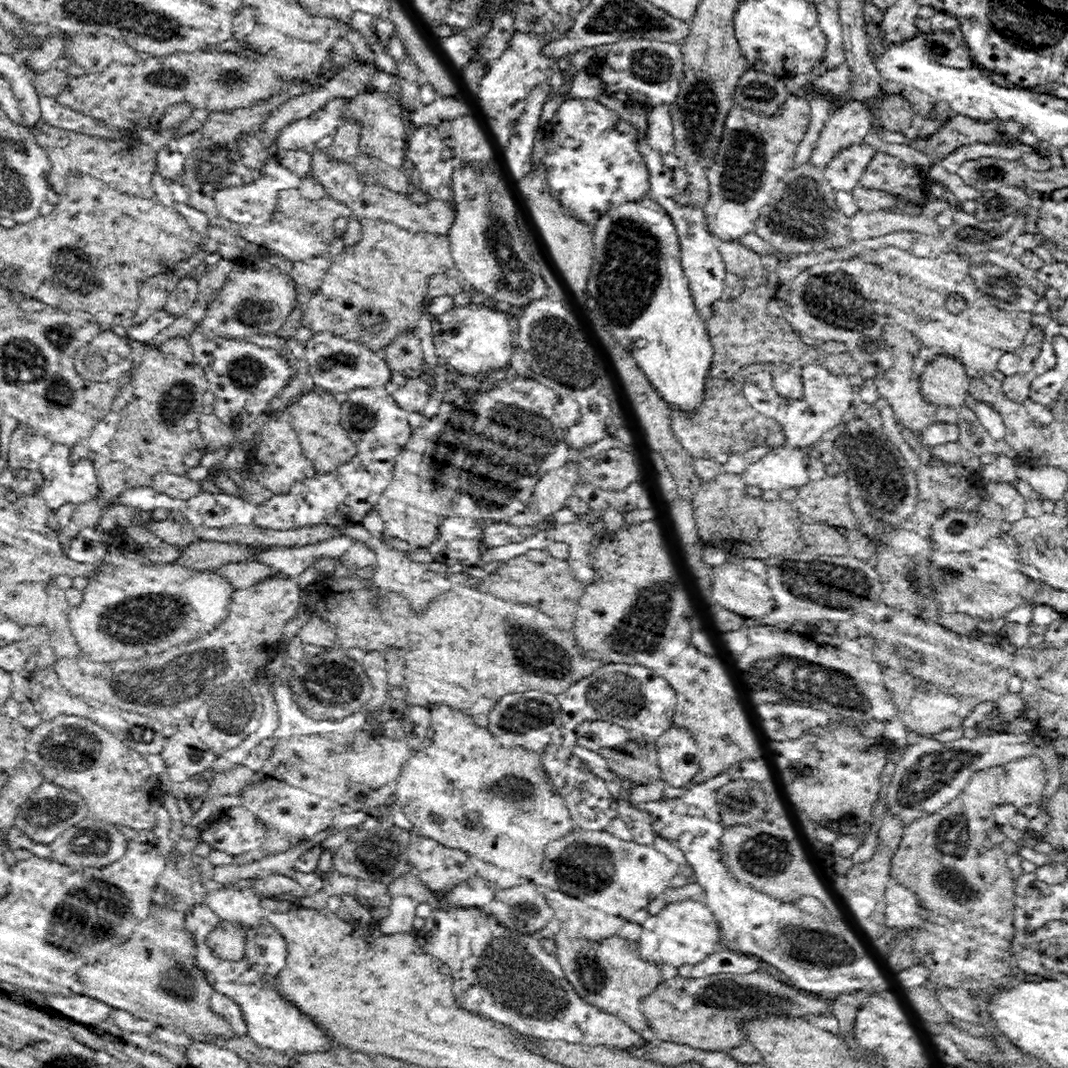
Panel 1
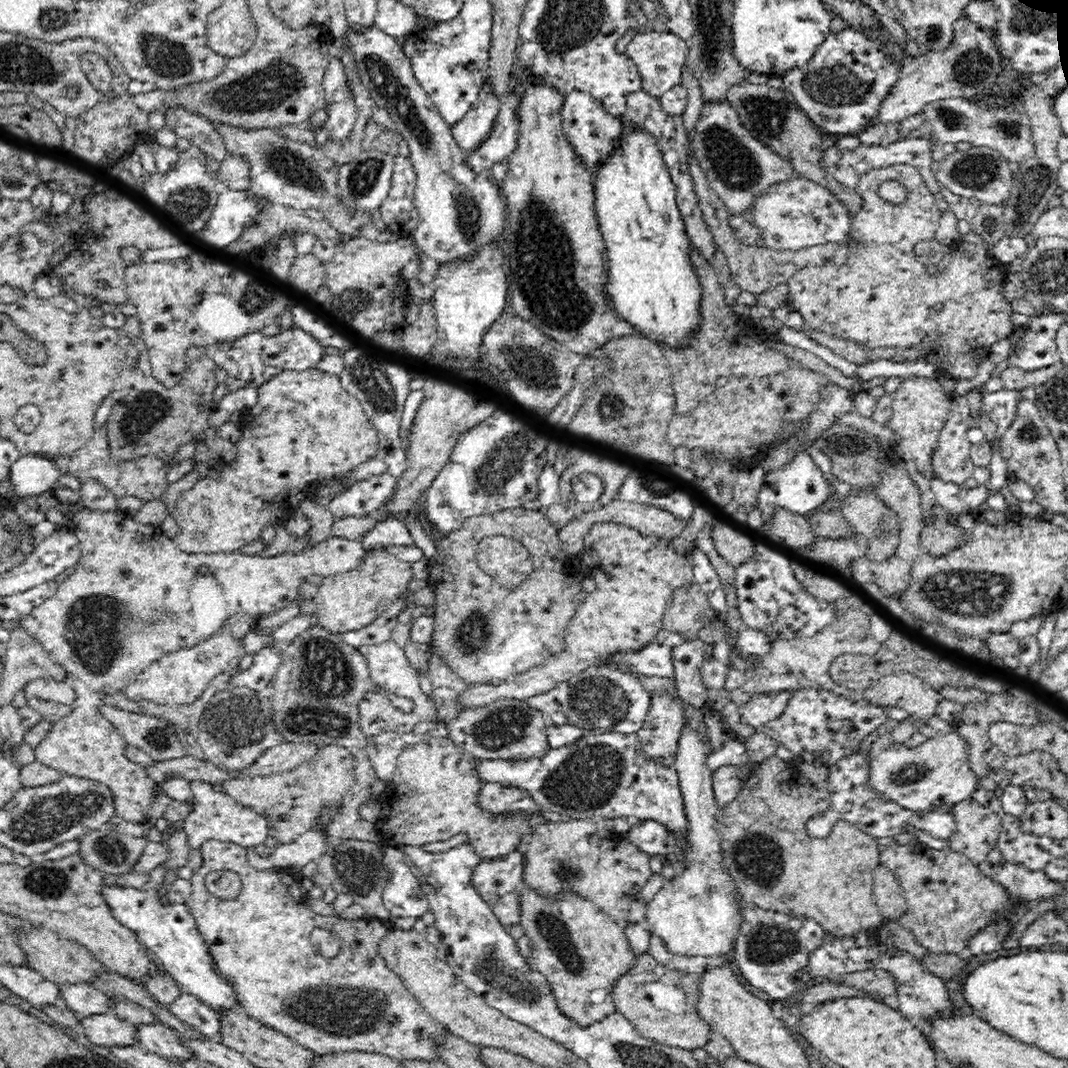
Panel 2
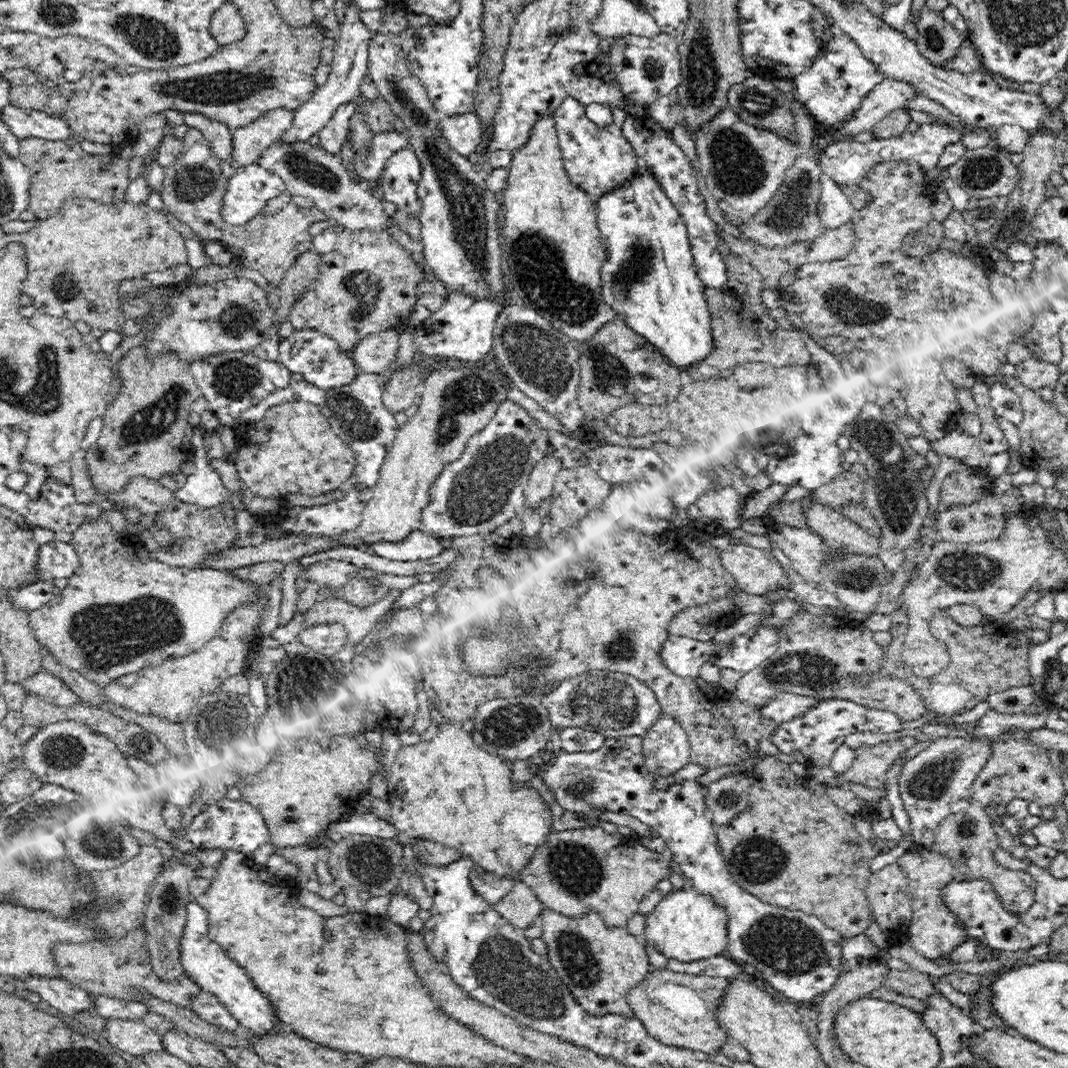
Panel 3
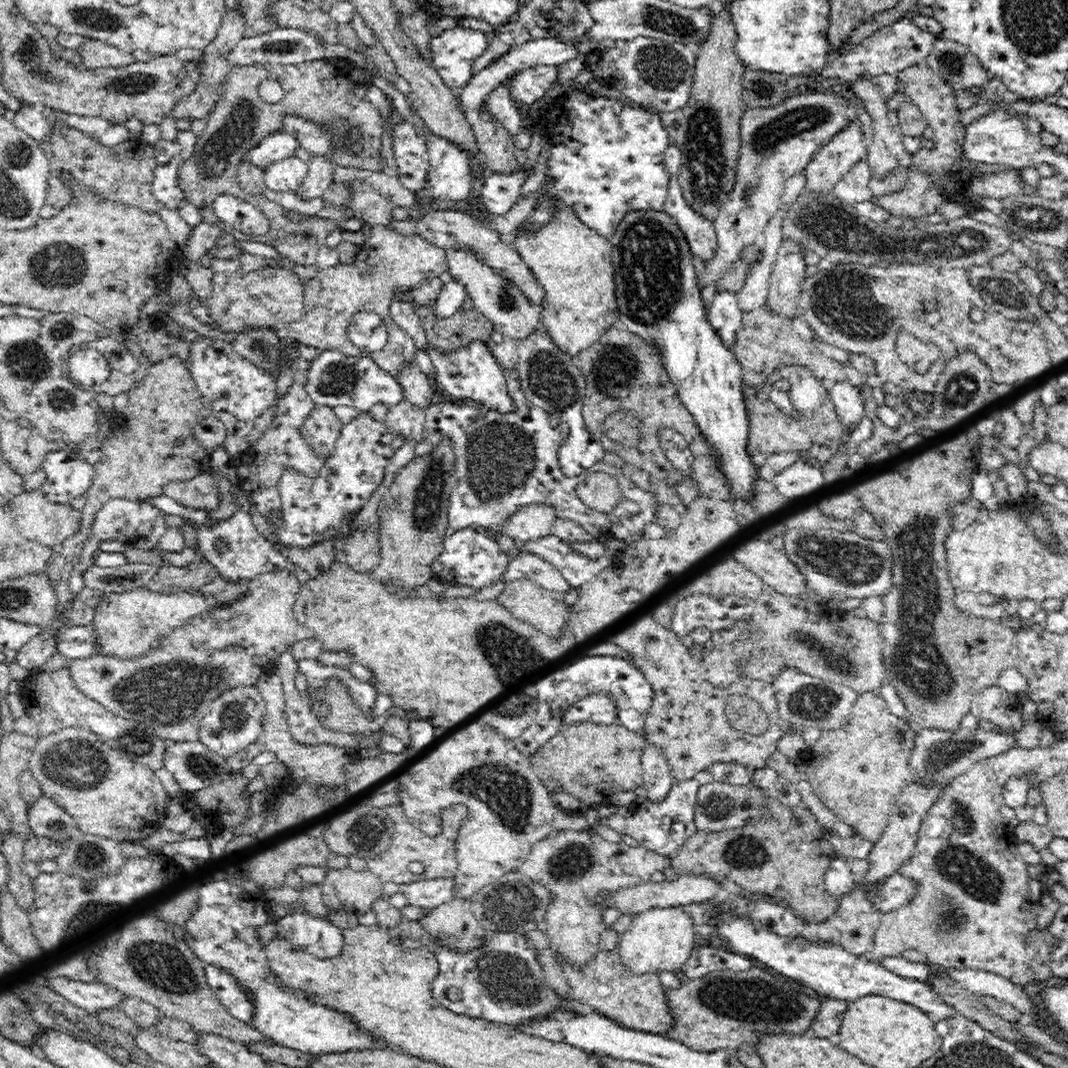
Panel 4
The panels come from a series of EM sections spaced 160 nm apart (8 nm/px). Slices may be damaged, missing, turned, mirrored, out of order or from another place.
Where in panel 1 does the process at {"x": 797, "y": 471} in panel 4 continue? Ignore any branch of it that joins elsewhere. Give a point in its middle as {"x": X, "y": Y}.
{"x": 827, "y": 397}

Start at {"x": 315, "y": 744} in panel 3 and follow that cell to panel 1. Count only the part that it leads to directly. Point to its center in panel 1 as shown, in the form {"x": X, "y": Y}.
{"x": 309, "y": 778}

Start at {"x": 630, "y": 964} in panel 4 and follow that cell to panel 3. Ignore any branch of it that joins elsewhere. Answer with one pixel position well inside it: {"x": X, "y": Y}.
{"x": 686, "y": 926}

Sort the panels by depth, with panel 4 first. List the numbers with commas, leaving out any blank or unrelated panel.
4, 1, 3, 2

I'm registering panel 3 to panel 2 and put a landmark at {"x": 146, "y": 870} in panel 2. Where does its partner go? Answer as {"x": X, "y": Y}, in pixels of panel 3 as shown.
{"x": 152, "y": 869}

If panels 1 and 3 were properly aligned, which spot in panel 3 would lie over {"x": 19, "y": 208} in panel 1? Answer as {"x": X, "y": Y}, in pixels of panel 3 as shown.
{"x": 7, "y": 214}

